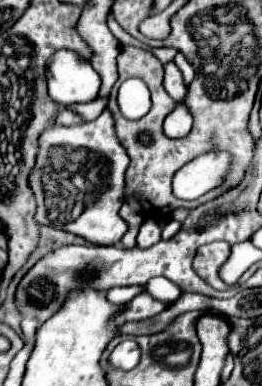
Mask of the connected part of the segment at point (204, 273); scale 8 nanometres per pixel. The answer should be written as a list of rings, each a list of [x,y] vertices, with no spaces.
[[[217,241],[217,243],[209,243],[205,247],[201,247],[201,251],[197,251],[197,259],[193,261],[195,271],[209,283],[213,285],[217,291],[227,291],[233,285],[223,283],[223,279],[219,277],[219,269],[221,265],[229,259],[229,251],[231,245],[225,241]]]

